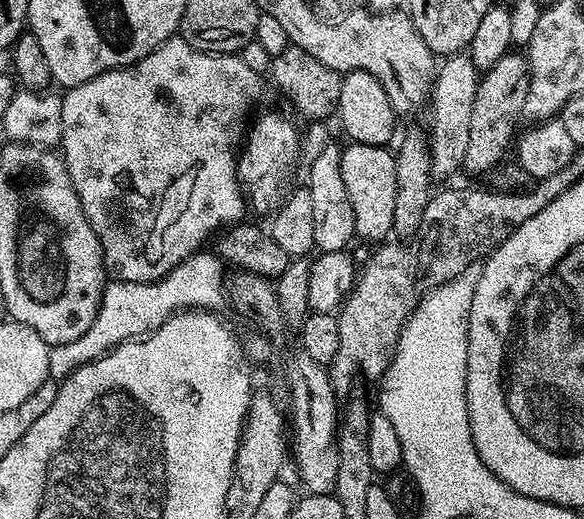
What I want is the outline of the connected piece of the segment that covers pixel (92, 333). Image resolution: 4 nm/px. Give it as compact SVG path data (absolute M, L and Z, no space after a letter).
M200 250L190 256L185 262L181 262L169 274L165 274L160 280L154 282L125 282L124 280L112 279L103 289L103 297L97 310L97 318L93 318L93 326L81 334L81 338L73 338L73 342L57 344L51 348L49 354L49 377L57 381L64 381L71 373L76 372L81 366L92 364L98 356L104 352L110 352L116 344L124 340L142 338L148 332L156 332L169 316L184 310L219 310L225 304L225 265L214 251Z

